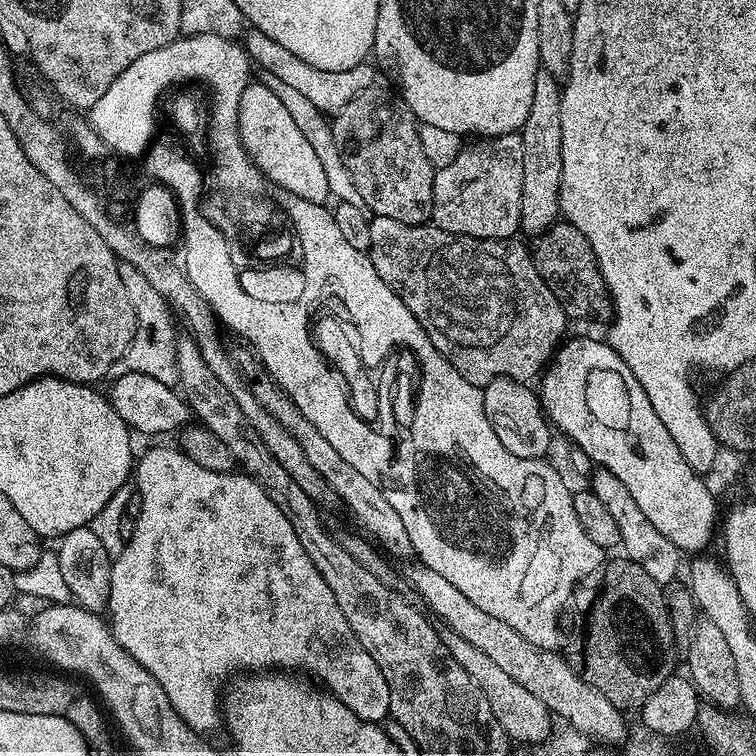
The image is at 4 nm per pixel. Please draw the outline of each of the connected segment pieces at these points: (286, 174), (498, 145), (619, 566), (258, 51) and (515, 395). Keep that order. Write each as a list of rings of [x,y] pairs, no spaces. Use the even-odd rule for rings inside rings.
[[[250,82],[246,86],[238,106],[238,130],[249,160],[255,162],[258,170],[270,178],[270,182],[282,186],[282,190],[290,190],[290,194],[298,194],[298,198],[306,198],[306,202],[329,203],[330,193],[321,161],[315,156],[309,140],[298,131],[294,118],[290,118],[290,110],[282,106],[274,90],[259,82]]]
[[[520,132],[476,138],[468,143],[461,147],[450,166],[436,169],[431,223],[444,232],[479,240],[515,237],[521,231],[524,177],[524,143]]]
[[[619,558],[620,560],[609,559],[603,565],[602,577],[604,585],[588,612],[588,629],[584,632],[584,668],[582,675],[598,694],[606,694],[614,707],[621,710],[639,709],[641,704],[662,686],[677,671],[676,656],[678,649],[674,630],[670,626],[670,614],[664,601],[664,589],[642,566],[638,566],[632,560]]]
[[[249,27],[243,33],[242,43],[244,51],[248,53],[249,61],[255,67],[257,64],[260,72],[274,74],[274,78],[279,78],[280,81],[286,82],[286,86],[301,92],[312,105],[318,106],[318,110],[322,110],[325,114],[342,111],[354,97],[377,83],[377,69],[371,63],[365,62],[358,66],[350,66],[350,70],[318,70],[318,66],[310,66],[302,62],[302,58],[290,54],[290,50],[278,46],[274,38],[266,38],[266,34],[262,34],[262,30],[257,28]]]
[[[505,376],[494,378],[494,382],[490,382],[482,390],[484,413],[490,426],[494,426],[494,434],[498,434],[498,442],[502,442],[502,446],[506,446],[510,454],[527,460],[538,460],[547,457],[554,432],[539,395],[528,388],[531,387],[523,380],[511,380]]]

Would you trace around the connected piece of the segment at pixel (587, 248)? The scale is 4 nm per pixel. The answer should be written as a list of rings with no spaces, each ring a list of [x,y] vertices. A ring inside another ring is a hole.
[[[557,222],[535,244],[534,259],[538,274],[546,286],[550,286],[554,298],[558,298],[565,316],[572,320],[588,320],[594,316],[608,318],[613,315],[612,296],[600,273],[594,250],[582,230],[567,222]]]

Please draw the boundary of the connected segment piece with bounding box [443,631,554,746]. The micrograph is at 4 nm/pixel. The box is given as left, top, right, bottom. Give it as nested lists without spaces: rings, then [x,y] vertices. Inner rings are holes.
[[[445,631],[443,637],[454,662],[458,662],[458,666],[462,666],[466,674],[470,674],[478,690],[486,694],[486,702],[490,702],[490,710],[494,718],[498,718],[498,722],[504,727],[504,732],[509,738],[513,741],[521,740],[524,746],[537,746],[551,736],[554,731],[554,723],[552,724],[554,716],[548,711],[547,706],[538,702],[538,698],[534,698],[534,694],[530,694],[530,690],[525,690],[521,684],[514,682],[510,674],[505,674],[487,654],[482,654],[482,650],[466,642],[466,638],[458,638],[458,634],[450,631]]]

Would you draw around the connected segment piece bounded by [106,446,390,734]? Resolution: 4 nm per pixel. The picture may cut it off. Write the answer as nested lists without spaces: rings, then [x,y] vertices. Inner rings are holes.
[[[173,446],[173,448],[152,448],[141,460],[139,457],[135,461],[134,488],[142,496],[142,510],[135,519],[134,534],[112,560],[106,620],[110,625],[113,638],[116,639],[116,644],[129,656],[133,656],[160,683],[176,713],[188,723],[188,727],[193,732],[208,734],[204,732],[212,732],[216,727],[218,729],[221,727],[222,704],[218,696],[208,692],[211,688],[218,687],[227,676],[255,674],[265,670],[295,670],[309,677],[317,676],[312,678],[319,681],[337,700],[342,701],[359,720],[380,724],[384,719],[386,721],[389,719],[390,686],[386,686],[386,678],[378,662],[374,662],[374,658],[370,658],[368,651],[358,642],[354,630],[350,630],[350,622],[346,622],[346,614],[342,614],[338,606],[338,598],[334,598],[334,590],[326,586],[314,562],[306,558],[306,550],[302,550],[298,542],[298,534],[294,534],[294,526],[290,526],[289,520],[280,515],[278,506],[274,506],[274,502],[266,498],[266,490],[262,490],[258,482],[254,482],[236,470],[215,472],[203,469],[202,466],[192,462],[179,447]]]

